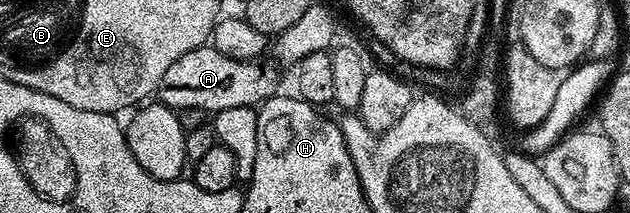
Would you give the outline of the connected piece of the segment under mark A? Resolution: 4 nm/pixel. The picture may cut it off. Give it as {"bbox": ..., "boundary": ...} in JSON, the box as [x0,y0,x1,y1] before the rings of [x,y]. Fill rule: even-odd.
{"bbox":[159,46,278,114],"boundary":[[[202,46],[175,58],[163,74],[159,85],[160,103],[174,110],[198,108],[201,112],[215,114],[219,110],[231,110],[231,106],[260,105],[278,91],[277,72],[273,68],[260,68],[260,63],[251,60],[227,58],[212,46]]]}

